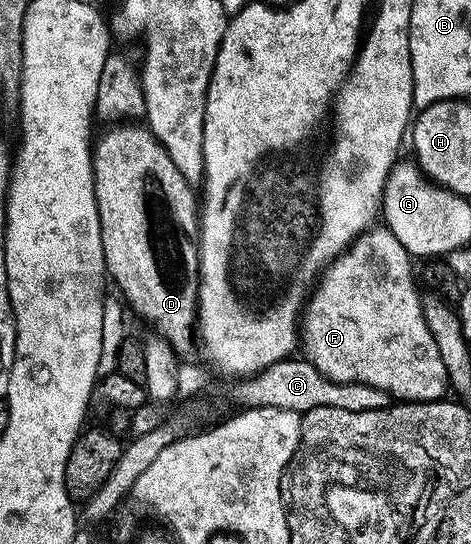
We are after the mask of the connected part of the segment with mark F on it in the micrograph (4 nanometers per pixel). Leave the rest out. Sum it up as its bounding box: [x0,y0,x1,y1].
[298,225,450,403]

